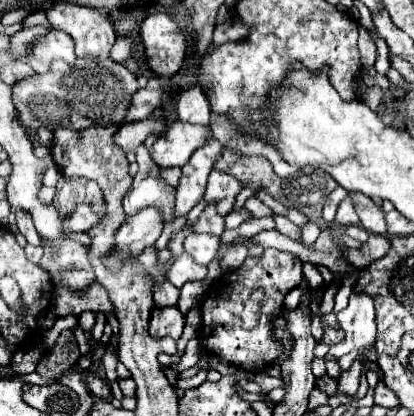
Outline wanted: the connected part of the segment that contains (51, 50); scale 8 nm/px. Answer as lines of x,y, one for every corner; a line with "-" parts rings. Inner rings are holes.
51,28
49,34
33,42
33,58
29,64
37,74
45,74
49,72
53,60
65,60
73,64
77,58
73,52
73,38
61,30

